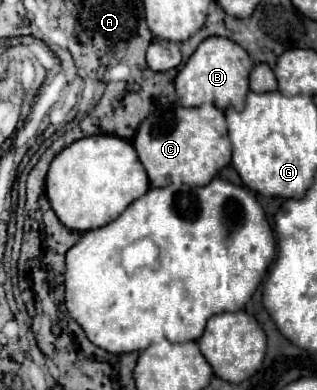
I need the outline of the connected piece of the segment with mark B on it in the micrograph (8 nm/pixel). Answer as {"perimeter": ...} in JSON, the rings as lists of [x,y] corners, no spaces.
{"perimeter":[[[224,37],[206,39],[204,43],[200,43],[200,47],[194,51],[194,55],[188,59],[188,63],[182,67],[182,71],[176,77],[178,105],[200,107],[206,105],[208,101],[214,101],[218,109],[238,107],[238,111],[242,111],[252,67],[254,67],[252,59],[238,43]]]}

